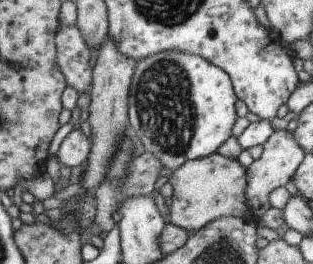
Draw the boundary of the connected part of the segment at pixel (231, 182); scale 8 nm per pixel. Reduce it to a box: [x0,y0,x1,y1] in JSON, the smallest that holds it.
[165,152,252,233]

